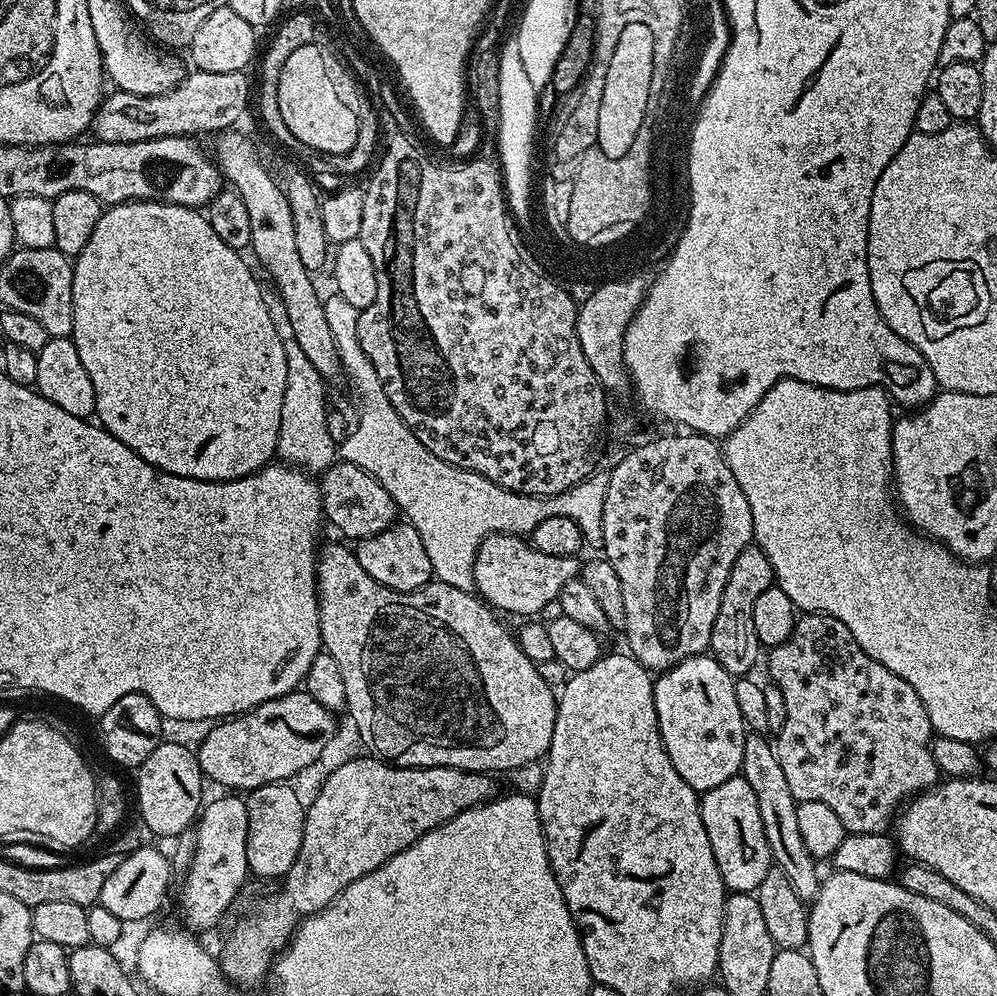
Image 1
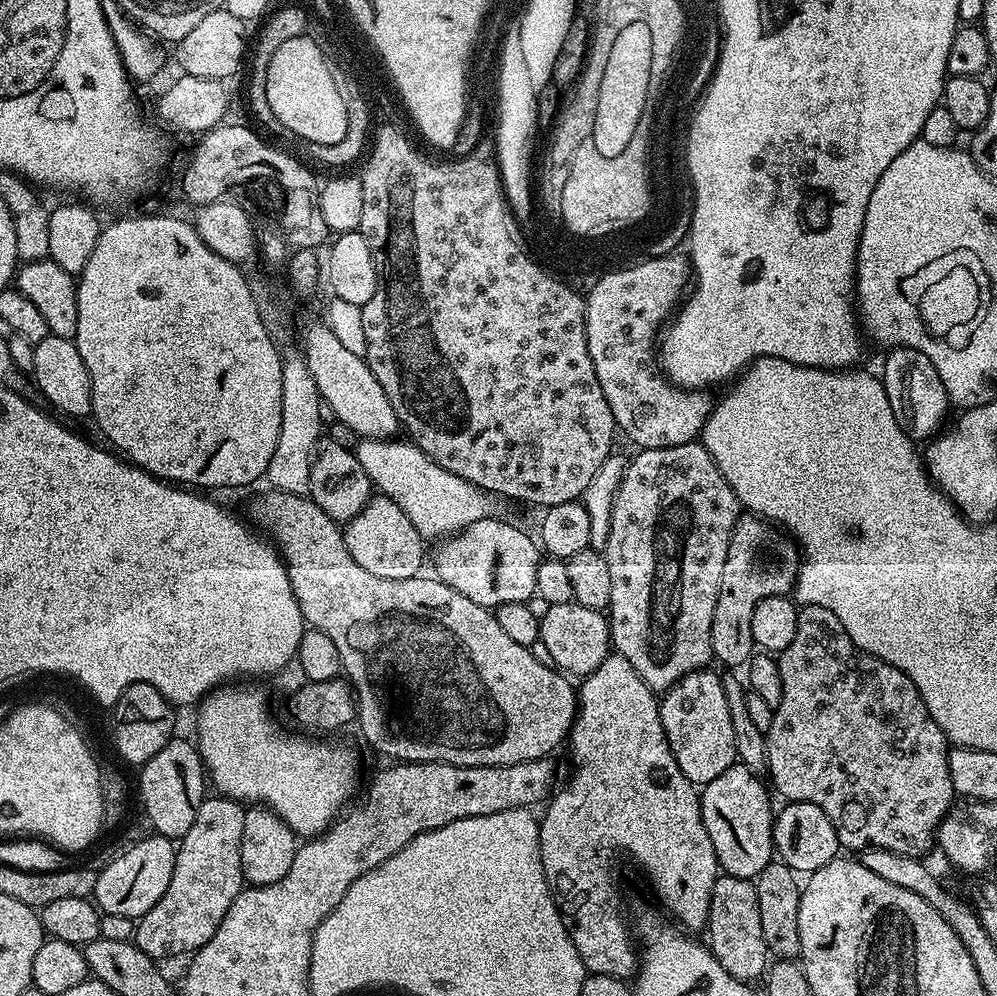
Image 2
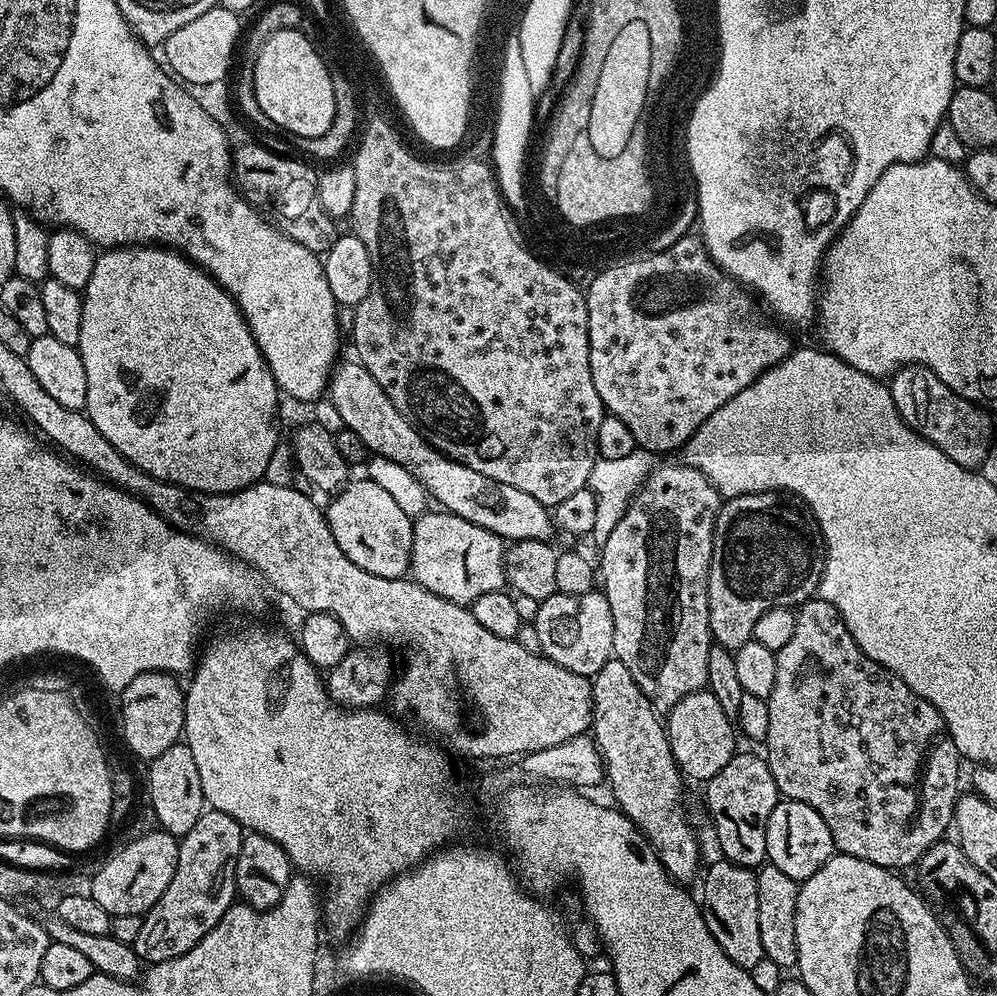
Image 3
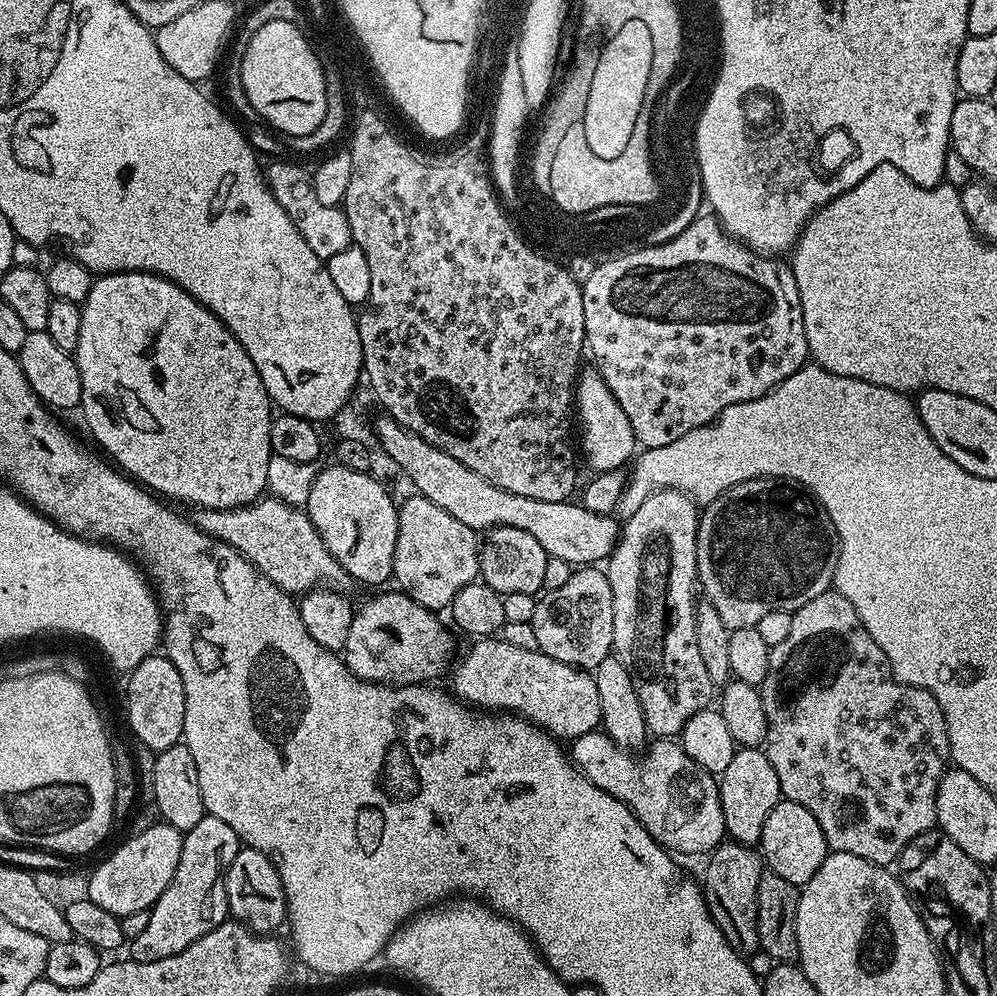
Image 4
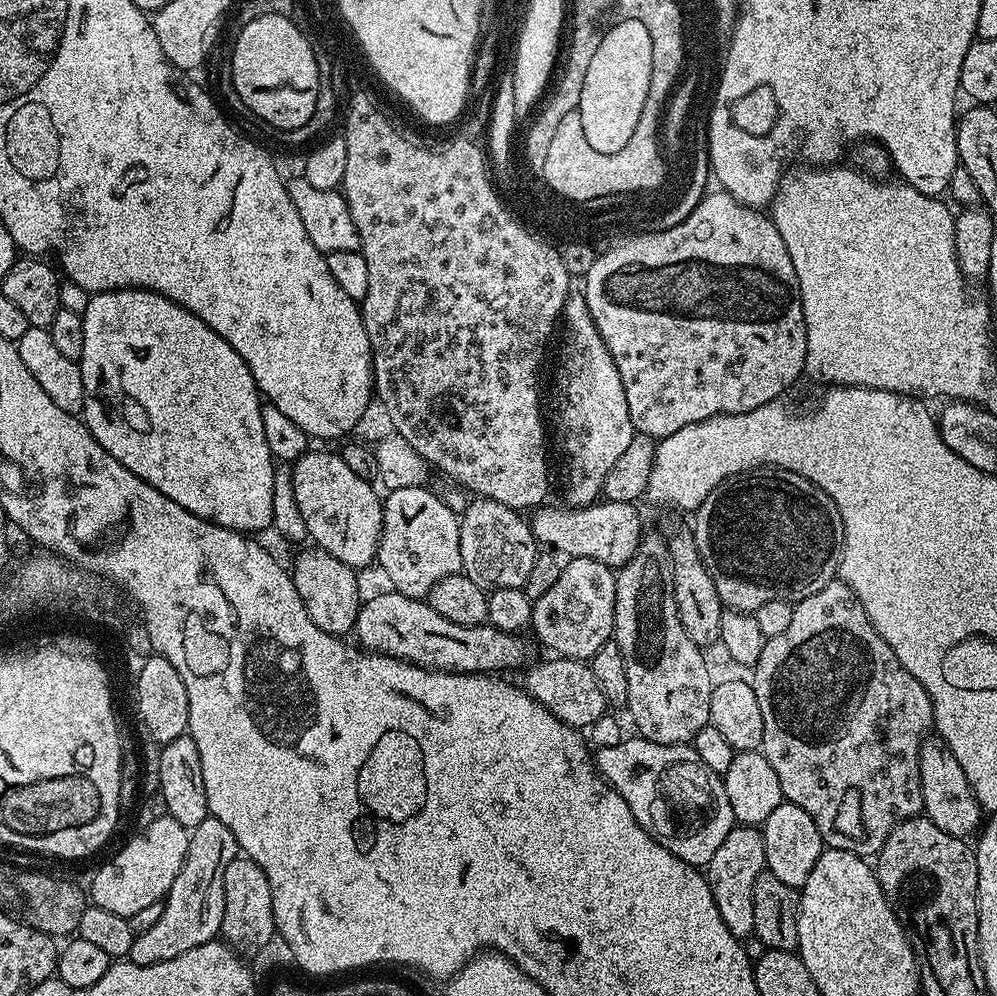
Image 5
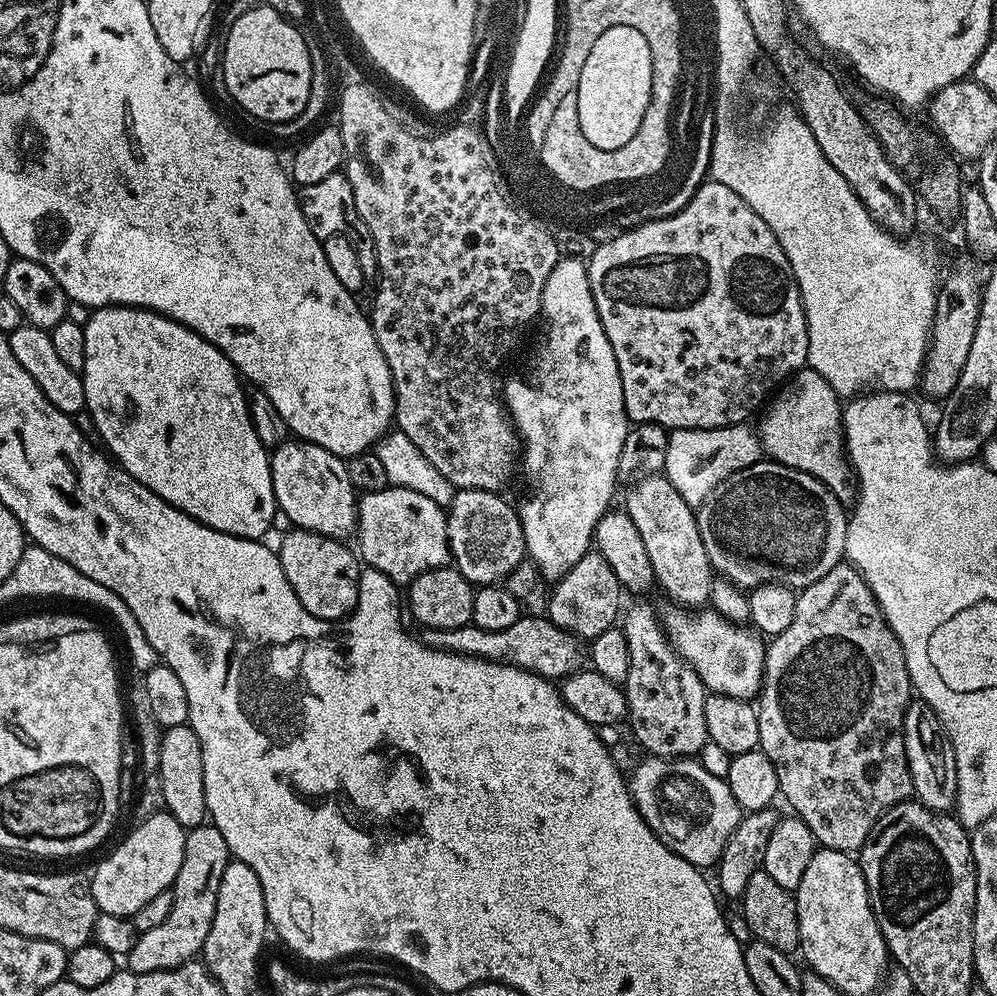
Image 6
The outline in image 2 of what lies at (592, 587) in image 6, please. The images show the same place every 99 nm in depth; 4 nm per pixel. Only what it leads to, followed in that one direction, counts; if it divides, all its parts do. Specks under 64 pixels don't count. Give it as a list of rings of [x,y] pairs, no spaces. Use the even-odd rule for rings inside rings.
[[[575,602],[552,604],[546,618],[540,620],[539,643],[544,644],[548,651],[547,659],[559,671],[572,678],[583,678],[598,670],[598,666],[602,666],[602,662],[610,654],[612,630],[609,617],[604,612],[590,610]]]

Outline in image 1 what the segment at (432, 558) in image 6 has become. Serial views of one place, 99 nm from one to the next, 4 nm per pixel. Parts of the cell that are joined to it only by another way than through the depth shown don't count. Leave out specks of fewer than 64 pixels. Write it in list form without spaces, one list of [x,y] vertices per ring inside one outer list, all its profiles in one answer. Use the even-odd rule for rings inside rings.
[[[499,532],[487,536],[478,550],[474,562],[475,591],[501,613],[513,612],[516,616],[524,616],[520,618],[536,618],[546,602],[560,598],[566,582],[577,579],[581,567],[576,556],[542,554],[542,550],[533,548],[527,539]]]

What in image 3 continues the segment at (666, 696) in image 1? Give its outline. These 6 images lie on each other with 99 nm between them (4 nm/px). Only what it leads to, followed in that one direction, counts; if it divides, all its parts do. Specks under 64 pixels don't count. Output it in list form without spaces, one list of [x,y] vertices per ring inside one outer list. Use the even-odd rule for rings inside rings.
[[[707,690],[686,694],[686,698],[678,702],[678,706],[671,708],[666,714],[666,731],[672,757],[687,779],[689,776],[690,779],[701,782],[712,780],[714,774],[718,774],[718,770],[722,770],[722,766],[730,762],[738,748],[733,721],[726,710],[718,706],[718,698],[714,698],[714,694]]]

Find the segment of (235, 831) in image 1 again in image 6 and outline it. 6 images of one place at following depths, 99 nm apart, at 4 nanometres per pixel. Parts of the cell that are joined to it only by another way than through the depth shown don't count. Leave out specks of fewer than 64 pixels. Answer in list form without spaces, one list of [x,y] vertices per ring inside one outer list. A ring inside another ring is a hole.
[[[211,822],[187,829],[182,870],[178,870],[178,878],[170,889],[174,894],[174,906],[170,906],[170,914],[166,914],[166,919],[159,926],[154,926],[154,930],[137,935],[134,950],[130,950],[126,958],[127,971],[170,970],[203,953],[206,934],[210,934],[210,922],[214,922],[214,906],[218,906],[218,882],[229,859],[226,838],[222,838]]]

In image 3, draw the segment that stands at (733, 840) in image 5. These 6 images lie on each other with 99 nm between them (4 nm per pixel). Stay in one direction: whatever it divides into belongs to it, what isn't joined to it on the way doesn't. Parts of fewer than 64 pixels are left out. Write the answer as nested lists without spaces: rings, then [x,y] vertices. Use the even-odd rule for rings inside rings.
[[[716,858],[716,861],[703,873],[704,876],[704,900],[702,896],[702,911],[706,918],[706,926],[710,926],[710,934],[726,950],[726,958],[730,962],[738,962],[738,966],[749,970],[756,970],[764,960],[762,950],[762,934],[758,934],[758,886],[756,885],[756,872],[751,868],[743,868],[732,864],[729,860]]]

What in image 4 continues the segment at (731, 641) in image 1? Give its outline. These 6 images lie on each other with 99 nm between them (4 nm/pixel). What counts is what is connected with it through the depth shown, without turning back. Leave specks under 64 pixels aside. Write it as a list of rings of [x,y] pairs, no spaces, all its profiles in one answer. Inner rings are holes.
[[[759,476],[753,480],[742,482],[738,486],[730,486],[730,490],[726,490],[718,498],[703,505],[698,534],[696,535],[696,575],[699,587],[702,589],[703,599],[712,604],[714,610],[718,610],[718,618],[722,618],[722,622],[729,630],[755,628],[758,622],[762,622],[762,617],[765,614],[774,614],[774,610],[796,612],[802,606],[806,606],[806,602],[810,602],[810,598],[818,598],[818,594],[829,591],[836,579],[839,553],[840,539],[836,537],[834,522],[811,492],[797,486],[791,480],[782,480],[774,476]]]

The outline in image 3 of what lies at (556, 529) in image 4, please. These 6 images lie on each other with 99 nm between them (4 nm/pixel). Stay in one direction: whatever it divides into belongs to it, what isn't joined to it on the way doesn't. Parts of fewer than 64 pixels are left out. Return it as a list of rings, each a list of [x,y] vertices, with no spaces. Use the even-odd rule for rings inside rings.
[[[349,358],[345,364],[343,361],[333,368],[326,396],[332,399],[332,408],[341,420],[339,423],[358,434],[358,438],[366,442],[369,453],[406,466],[429,497],[440,503],[437,505],[443,511],[466,518],[466,522],[474,522],[474,526],[498,534],[505,542],[553,539],[554,520],[545,504],[514,486],[506,486],[506,482],[494,482],[494,478],[486,478],[486,474],[478,474],[478,470],[470,470],[470,466],[449,460],[435,446],[427,444],[420,431],[394,410],[394,402],[386,398],[386,390],[374,382],[374,374],[355,359]]]

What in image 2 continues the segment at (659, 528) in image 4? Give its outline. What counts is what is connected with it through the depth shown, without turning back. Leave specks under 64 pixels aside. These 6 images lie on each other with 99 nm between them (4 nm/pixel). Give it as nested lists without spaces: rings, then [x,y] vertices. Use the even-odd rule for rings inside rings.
[[[703,443],[679,444],[678,446],[662,446],[661,448],[642,448],[635,453],[633,460],[629,459],[624,465],[624,473],[620,479],[618,490],[612,499],[612,513],[610,514],[610,530],[608,541],[602,549],[606,558],[606,566],[610,566],[610,627],[612,630],[612,648],[642,677],[649,688],[657,694],[663,694],[676,685],[683,676],[692,672],[699,672],[713,663],[710,630],[714,622],[714,606],[718,586],[722,578],[722,566],[726,564],[726,550],[730,544],[730,534],[734,530],[737,520],[742,515],[742,505],[730,482],[722,478],[722,470],[714,462],[714,458],[704,449]]]

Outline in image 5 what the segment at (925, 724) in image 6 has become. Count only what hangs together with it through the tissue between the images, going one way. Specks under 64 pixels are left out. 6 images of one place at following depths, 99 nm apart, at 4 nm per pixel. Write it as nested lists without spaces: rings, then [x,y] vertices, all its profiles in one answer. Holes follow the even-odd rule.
[[[929,735],[920,745],[920,785],[924,799],[923,815],[934,822],[938,830],[946,830],[946,834],[951,836],[968,838],[972,831],[975,833],[981,827],[981,806],[972,796],[970,782],[966,782],[962,766],[958,766],[954,754],[939,735]]]

